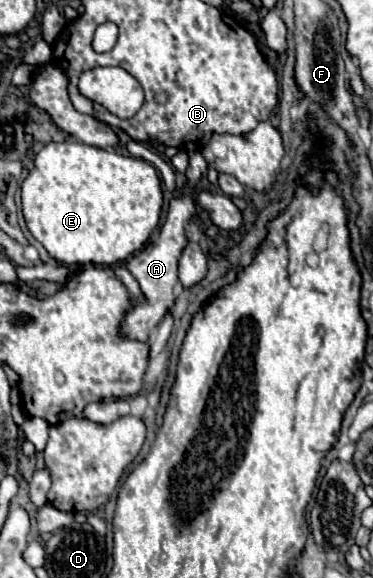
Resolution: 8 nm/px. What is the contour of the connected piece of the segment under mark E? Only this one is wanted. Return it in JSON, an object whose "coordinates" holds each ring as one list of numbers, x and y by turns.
{"coordinates":[[51,142,43,146,43,150,35,156,35,168,21,184,21,200,29,232,45,246,51,258,63,264,113,266,125,262,133,252,147,244,163,210,161,180,149,162,81,142]]}

